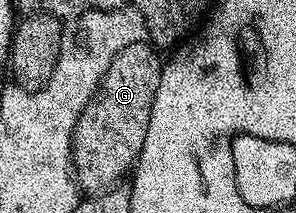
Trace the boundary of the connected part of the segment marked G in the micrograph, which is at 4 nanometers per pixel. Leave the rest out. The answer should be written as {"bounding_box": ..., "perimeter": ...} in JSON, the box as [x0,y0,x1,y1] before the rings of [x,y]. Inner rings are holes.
{"bounding_box":[72,42,162,194],"perimeter":[[[148,42],[123,48],[110,62],[110,66],[104,69],[100,88],[78,118],[76,133],[72,135],[72,163],[74,175],[85,193],[95,194],[119,185],[123,181],[120,179],[133,171],[136,161],[140,158],[140,151],[146,142],[146,130],[150,126],[150,110],[154,106],[154,94],[158,90],[162,67],[162,59],[160,60],[155,50],[157,51]]]}

